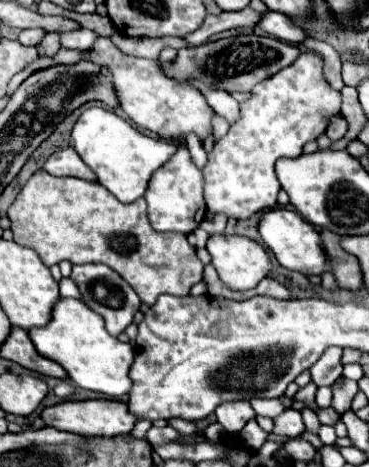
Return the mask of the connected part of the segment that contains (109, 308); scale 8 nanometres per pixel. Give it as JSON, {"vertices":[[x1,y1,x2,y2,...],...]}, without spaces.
{"vertices":[[103,263,73,265,71,279,73,279,75,285,79,287,79,293,81,293,83,303,105,319,107,331,109,331,111,335,117,337,121,331,125,331,127,325,133,323,133,317,135,317,135,313,139,311,141,301,139,301,137,293,133,291,133,287,131,287,121,275,117,275,111,267,107,267,107,265,103,265]]}

